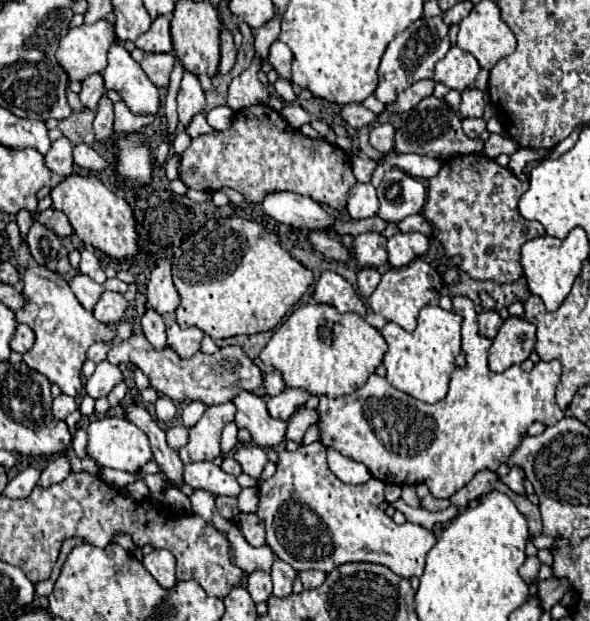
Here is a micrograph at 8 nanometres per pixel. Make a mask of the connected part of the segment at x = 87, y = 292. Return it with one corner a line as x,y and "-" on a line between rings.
78,272
76,276
72,276
72,278
68,280
68,284
70,284
74,296
78,298
78,302
80,302
84,308
88,308
88,310
94,308
96,300
100,298
100,292
104,290
100,284
96,284
92,278
88,278
88,276
82,274
82,272

